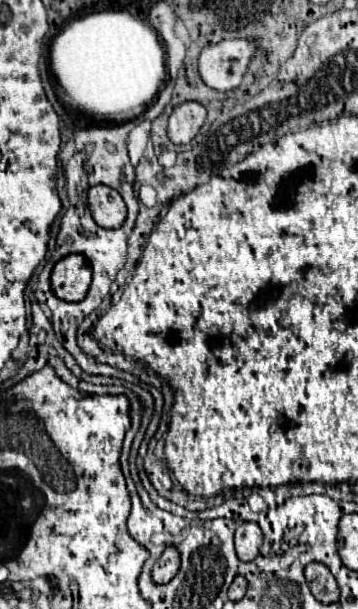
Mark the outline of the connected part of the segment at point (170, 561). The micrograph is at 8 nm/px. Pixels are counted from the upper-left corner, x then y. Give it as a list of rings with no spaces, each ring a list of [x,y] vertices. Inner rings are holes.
[[[168,547],[156,561],[152,569],[152,579],[154,583],[166,583],[178,573],[178,569],[180,569],[180,553],[176,547]]]

